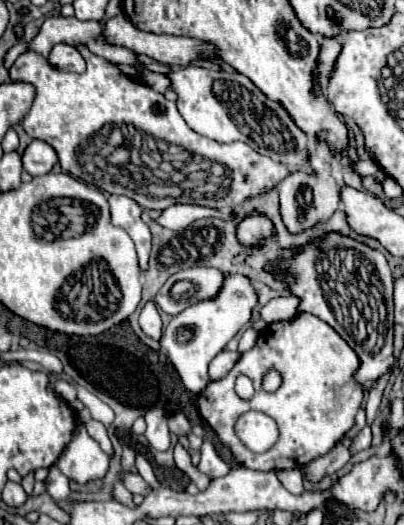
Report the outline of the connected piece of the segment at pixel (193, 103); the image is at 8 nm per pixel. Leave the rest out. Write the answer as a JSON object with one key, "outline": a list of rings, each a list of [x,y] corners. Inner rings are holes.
{"outline":[[[174,67],[166,73],[170,79],[170,89],[178,95],[176,105],[184,121],[200,135],[214,139],[218,143],[232,143],[232,141],[242,141],[250,145],[254,151],[260,155],[266,155],[278,163],[282,163],[288,169],[298,169],[306,163],[308,157],[308,137],[306,133],[296,127],[288,111],[282,107],[282,103],[268,99],[248,77],[240,73],[228,73],[222,69],[206,69],[206,67]]]}

